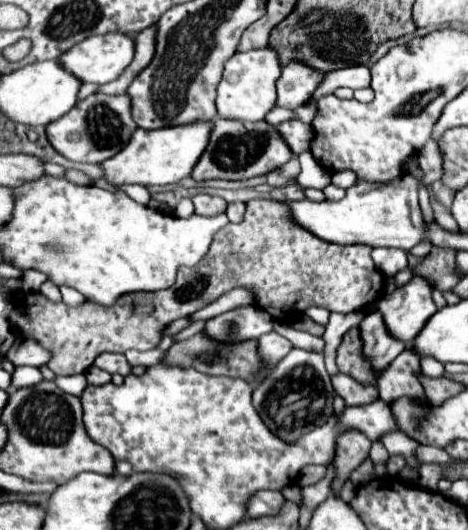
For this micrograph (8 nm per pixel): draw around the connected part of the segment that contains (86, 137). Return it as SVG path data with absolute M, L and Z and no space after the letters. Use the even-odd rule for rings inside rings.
M96 92L96 94L80 100L66 116L48 124L46 126L48 140L68 160L100 164L100 162L112 158L114 154L118 154L128 144L132 132L138 128L132 118L130 106L132 106L132 102L130 102L128 94L108 96L102 92ZM118 132L120 132L120 140L118 140Z

